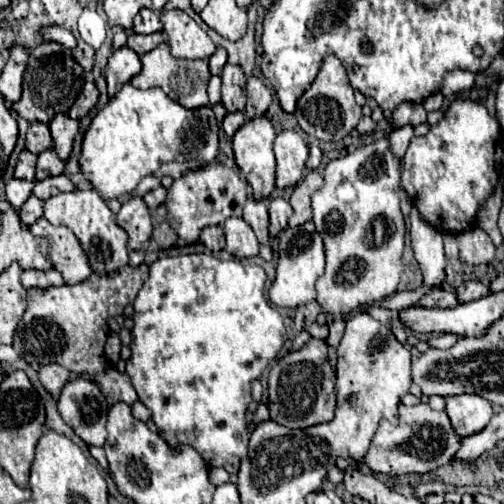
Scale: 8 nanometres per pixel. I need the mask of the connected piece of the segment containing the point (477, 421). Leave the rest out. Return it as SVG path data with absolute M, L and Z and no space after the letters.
M480 395L448 397L446 413L460 437L480 433L492 419L492 405Z

